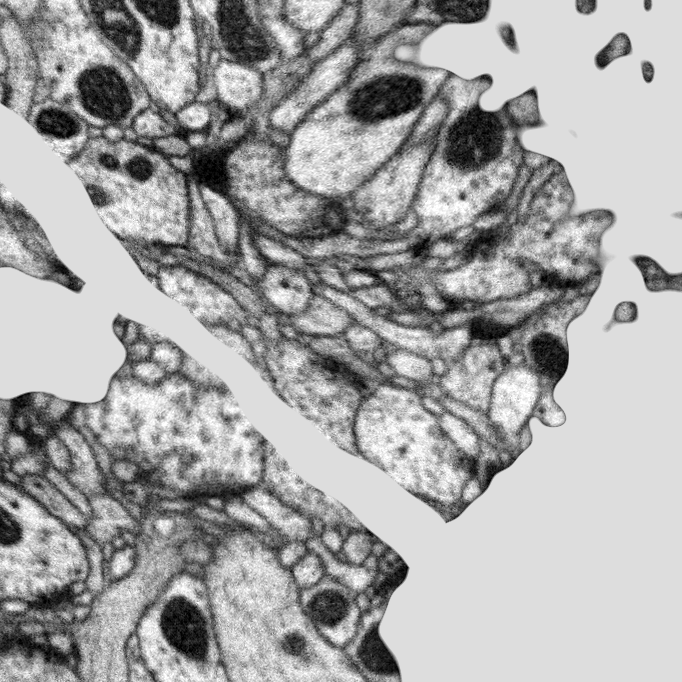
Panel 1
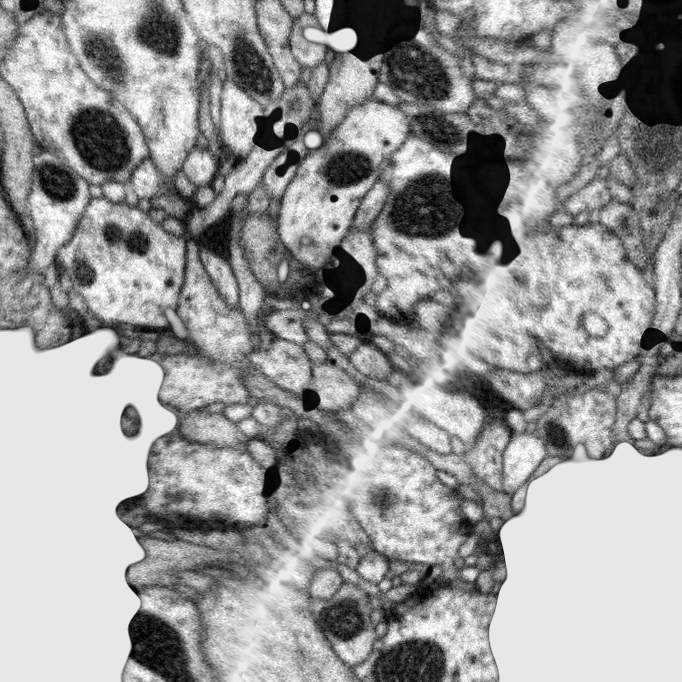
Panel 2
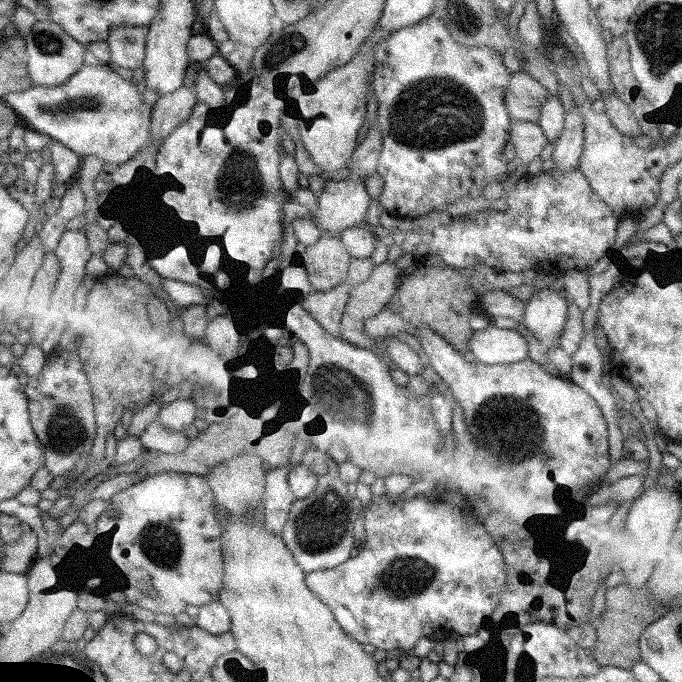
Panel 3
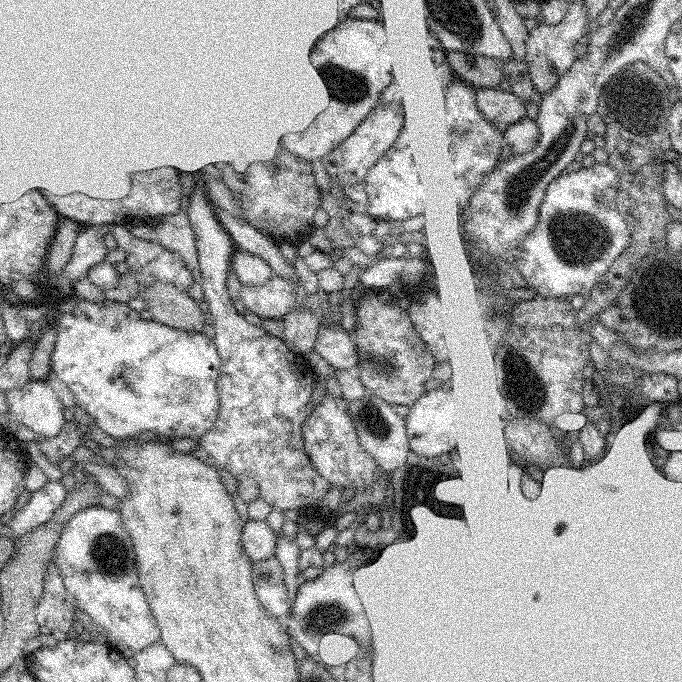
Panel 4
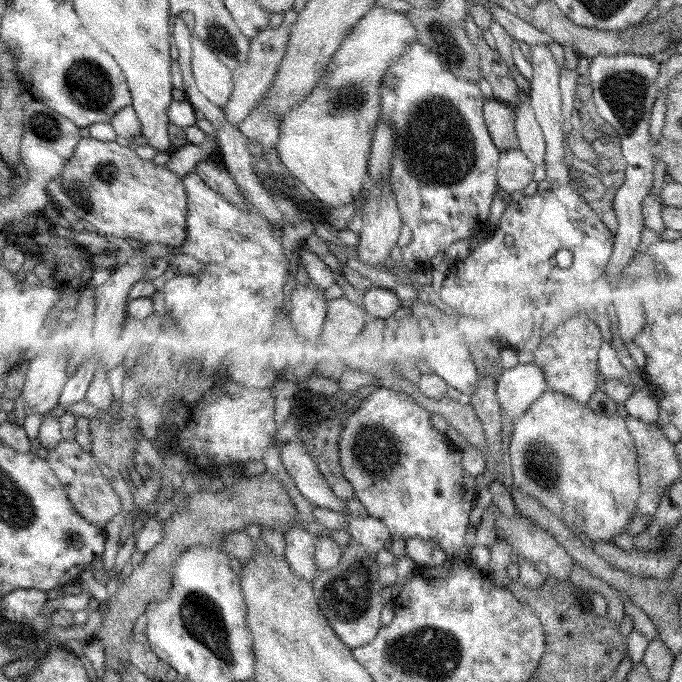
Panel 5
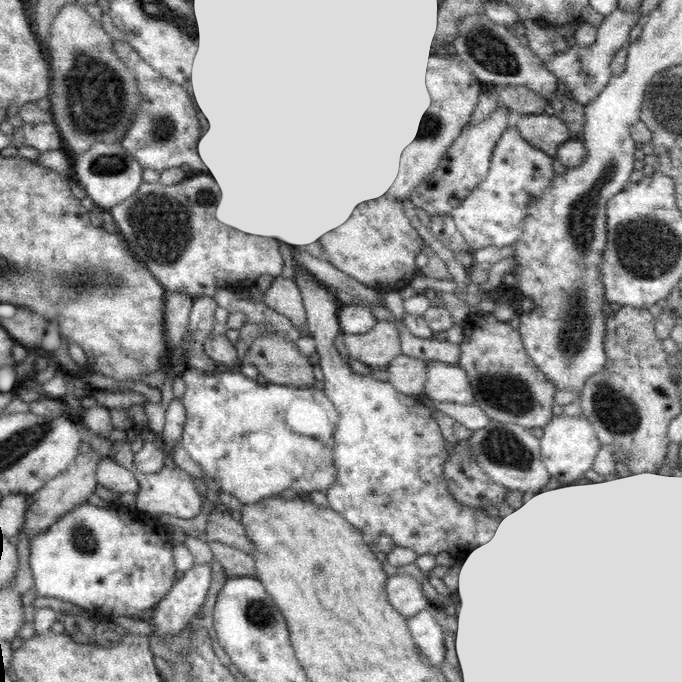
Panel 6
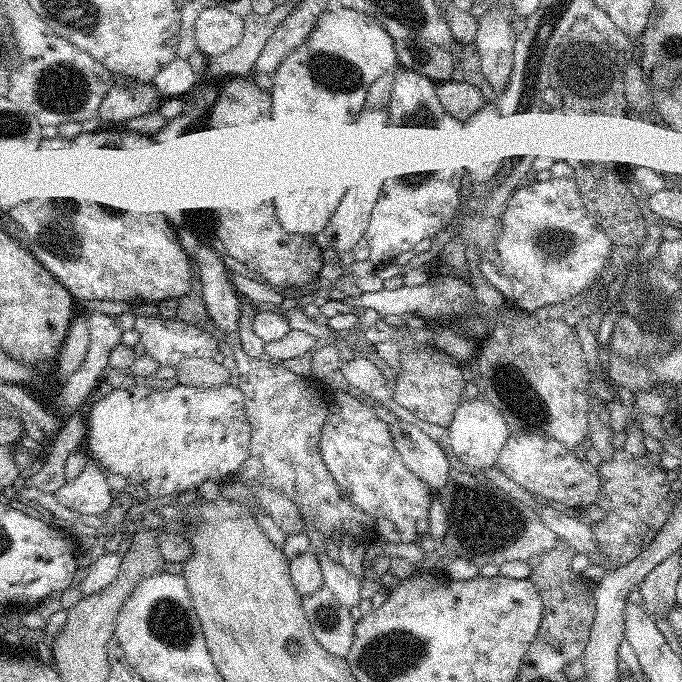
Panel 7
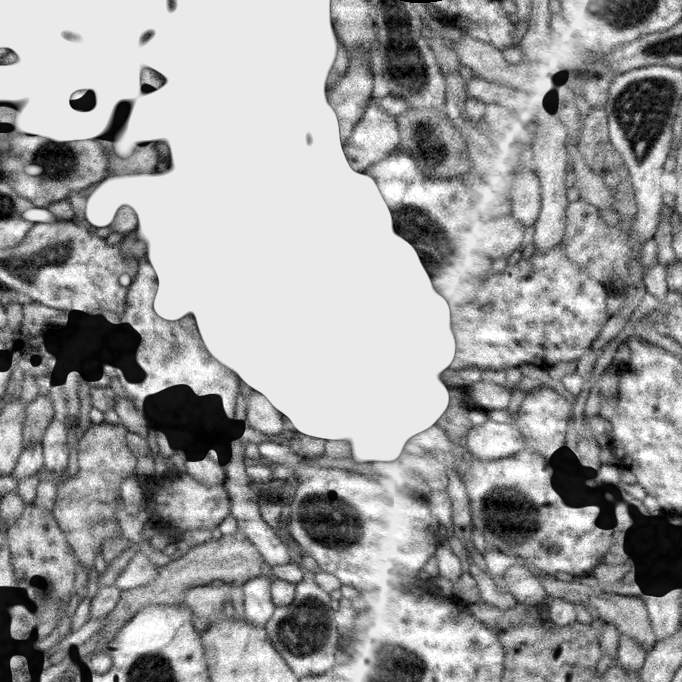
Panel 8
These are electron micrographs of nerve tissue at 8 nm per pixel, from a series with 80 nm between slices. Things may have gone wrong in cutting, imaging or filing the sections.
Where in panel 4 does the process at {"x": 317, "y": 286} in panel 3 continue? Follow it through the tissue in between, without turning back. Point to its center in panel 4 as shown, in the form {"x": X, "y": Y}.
{"x": 277, "y": 298}

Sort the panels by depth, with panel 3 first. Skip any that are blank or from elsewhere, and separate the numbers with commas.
3, 8, 5, 2, 1, 7, 4, 6

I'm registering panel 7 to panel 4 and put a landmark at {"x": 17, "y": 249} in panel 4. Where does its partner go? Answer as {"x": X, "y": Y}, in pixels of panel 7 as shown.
{"x": 39, "y": 346}

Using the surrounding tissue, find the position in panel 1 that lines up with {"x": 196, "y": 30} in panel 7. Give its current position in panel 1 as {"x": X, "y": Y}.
{"x": 217, "y": 78}

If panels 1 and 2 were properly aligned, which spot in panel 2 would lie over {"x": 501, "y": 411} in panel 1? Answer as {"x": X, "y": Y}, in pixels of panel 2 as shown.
{"x": 503, "y": 481}

